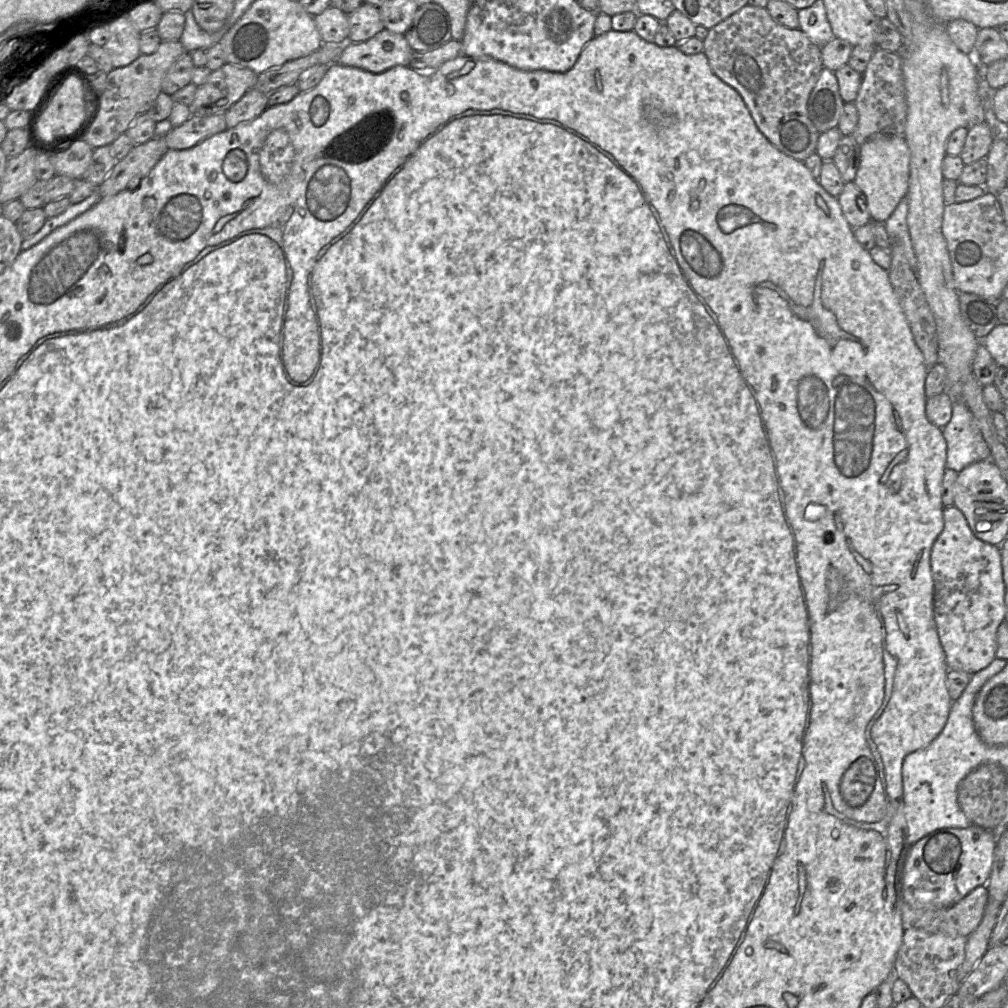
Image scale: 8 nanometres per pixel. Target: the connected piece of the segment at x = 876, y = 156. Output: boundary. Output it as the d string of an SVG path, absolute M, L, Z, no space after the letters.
M875 136L865 141L860 146L859 168L853 182L866 198L871 221L885 223L908 193L910 150L905 138Z

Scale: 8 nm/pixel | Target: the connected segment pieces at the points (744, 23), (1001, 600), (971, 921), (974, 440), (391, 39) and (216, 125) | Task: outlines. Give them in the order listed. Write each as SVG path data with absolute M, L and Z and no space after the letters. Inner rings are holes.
M747 4L709 30L703 40L703 53L714 74L740 94L758 129L772 145L802 162L815 153L821 134L809 117L808 99L824 68L822 47L813 43L800 29L777 23L766 8Z
M954 505L943 508L943 520L943 530L930 553L934 582L934 620L949 670L975 674L996 658L997 631L1006 616L1001 552L998 546L975 537L965 516Z
M986 886L977 887L958 903L941 909L915 909L903 902L903 928L920 929L952 937L969 937L980 925L988 902L989 892Z
M954 402L952 417L942 433L947 443L947 468L960 472L974 462L991 459L990 448L965 403Z
M384 28L365 41L348 44L335 63L379 73L394 66L409 66L413 54L403 34Z
M224 113L207 117L192 116L178 127L173 127L164 137L168 149L191 148L204 139L227 129Z

